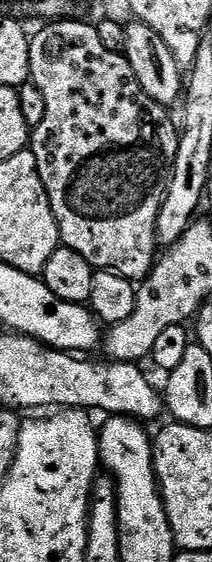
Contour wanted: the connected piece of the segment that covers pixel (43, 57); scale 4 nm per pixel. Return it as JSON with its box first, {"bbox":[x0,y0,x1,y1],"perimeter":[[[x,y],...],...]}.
{"bbox":[29,20,179,283],"perimeter":[[[53,20],[36,35],[29,39],[29,76],[43,92],[43,100],[47,103],[47,113],[43,115],[43,121],[31,130],[31,149],[35,156],[35,164],[39,168],[39,176],[43,180],[43,188],[49,197],[49,203],[53,209],[55,220],[59,224],[61,241],[83,260],[87,260],[93,267],[99,270],[114,270],[119,276],[128,278],[130,282],[140,283],[142,278],[146,278],[153,271],[153,264],[159,254],[157,245],[157,221],[159,220],[159,208],[165,199],[165,193],[169,187],[169,177],[175,164],[175,152],[177,151],[177,140],[179,137],[178,127],[169,119],[170,111],[164,106],[160,106],[147,92],[141,90],[139,80],[135,80],[135,72],[131,64],[125,59],[124,54],[110,52],[99,40],[99,32],[96,25],[88,26],[85,22],[73,22],[74,20]]]}

